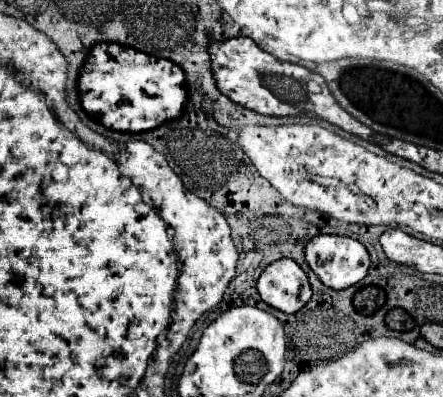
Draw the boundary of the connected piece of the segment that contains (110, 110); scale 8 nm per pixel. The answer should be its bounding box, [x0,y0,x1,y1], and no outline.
[79,43,187,133]

